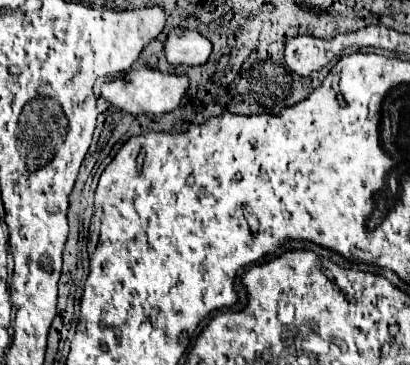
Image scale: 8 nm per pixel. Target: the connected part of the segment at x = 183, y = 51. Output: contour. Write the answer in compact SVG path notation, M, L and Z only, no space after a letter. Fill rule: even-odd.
M185 28L171 30L165 42L165 56L171 64L205 64L209 60L211 50L213 44L205 36Z

